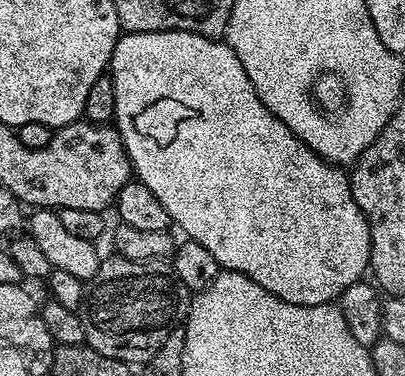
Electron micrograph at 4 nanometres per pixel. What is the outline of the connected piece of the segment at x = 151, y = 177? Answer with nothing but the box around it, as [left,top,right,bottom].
[110,31,372,305]

